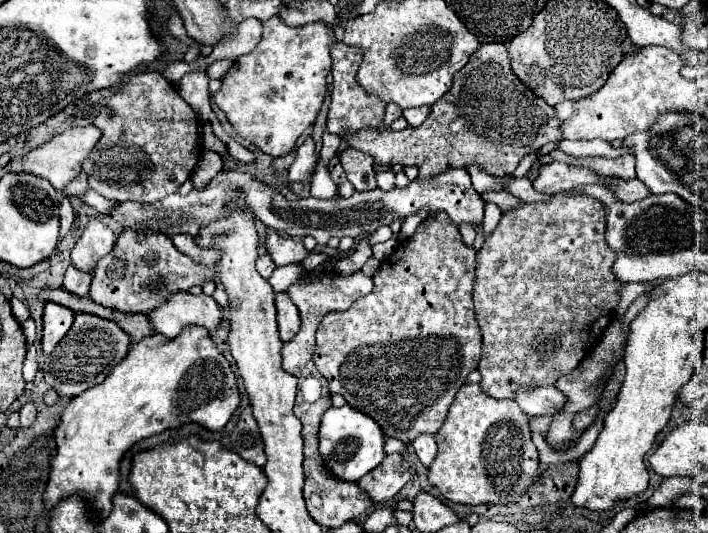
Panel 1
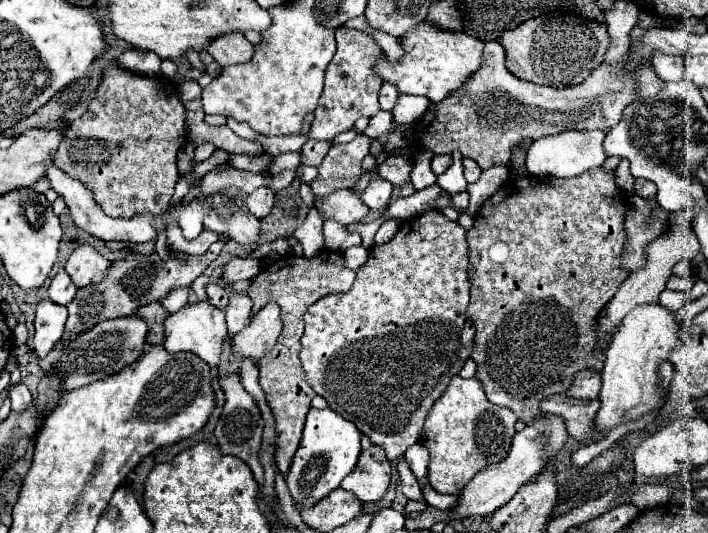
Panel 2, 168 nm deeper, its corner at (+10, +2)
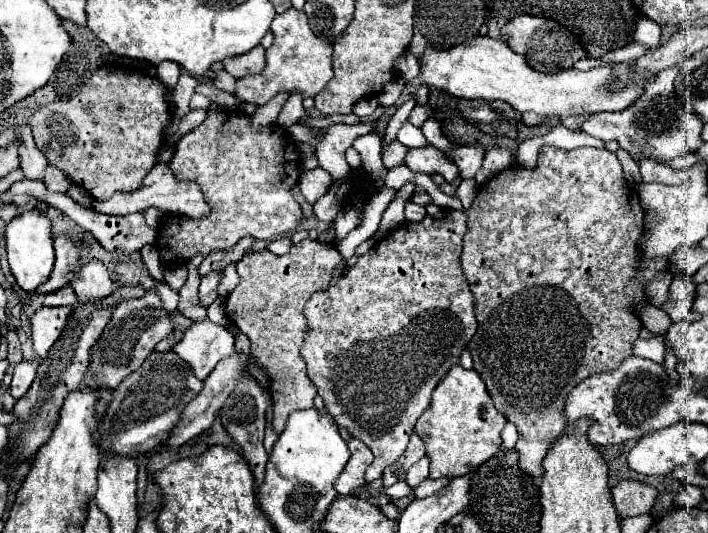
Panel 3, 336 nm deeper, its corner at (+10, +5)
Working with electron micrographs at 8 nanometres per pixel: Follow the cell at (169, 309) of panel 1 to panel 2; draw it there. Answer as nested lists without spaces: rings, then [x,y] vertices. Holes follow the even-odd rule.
[[[198,302],[194,306],[184,306],[178,312],[170,314],[164,322],[166,326],[166,340],[164,340],[164,348],[168,352],[192,352],[196,356],[200,356],[210,368],[216,368],[220,362],[220,354],[222,354],[222,346],[226,340],[230,340],[228,328],[226,328],[226,320],[224,320],[224,312],[210,306],[208,302]]]

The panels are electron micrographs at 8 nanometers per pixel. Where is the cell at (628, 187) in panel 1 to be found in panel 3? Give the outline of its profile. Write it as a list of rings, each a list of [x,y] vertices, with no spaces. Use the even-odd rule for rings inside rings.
[[[646,159],[640,163],[640,171],[642,171],[642,181],[644,183],[664,183],[664,185],[680,185],[682,181],[688,179],[686,171],[676,171],[670,169],[662,163],[656,163],[652,159]]]

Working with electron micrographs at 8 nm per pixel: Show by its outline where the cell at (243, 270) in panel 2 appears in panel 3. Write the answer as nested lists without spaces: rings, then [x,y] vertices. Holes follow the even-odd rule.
[[[214,271],[214,273],[208,273],[206,277],[202,277],[202,283],[200,283],[200,303],[204,307],[208,307],[218,297],[218,285],[220,285],[222,275],[224,275],[224,271]]]

